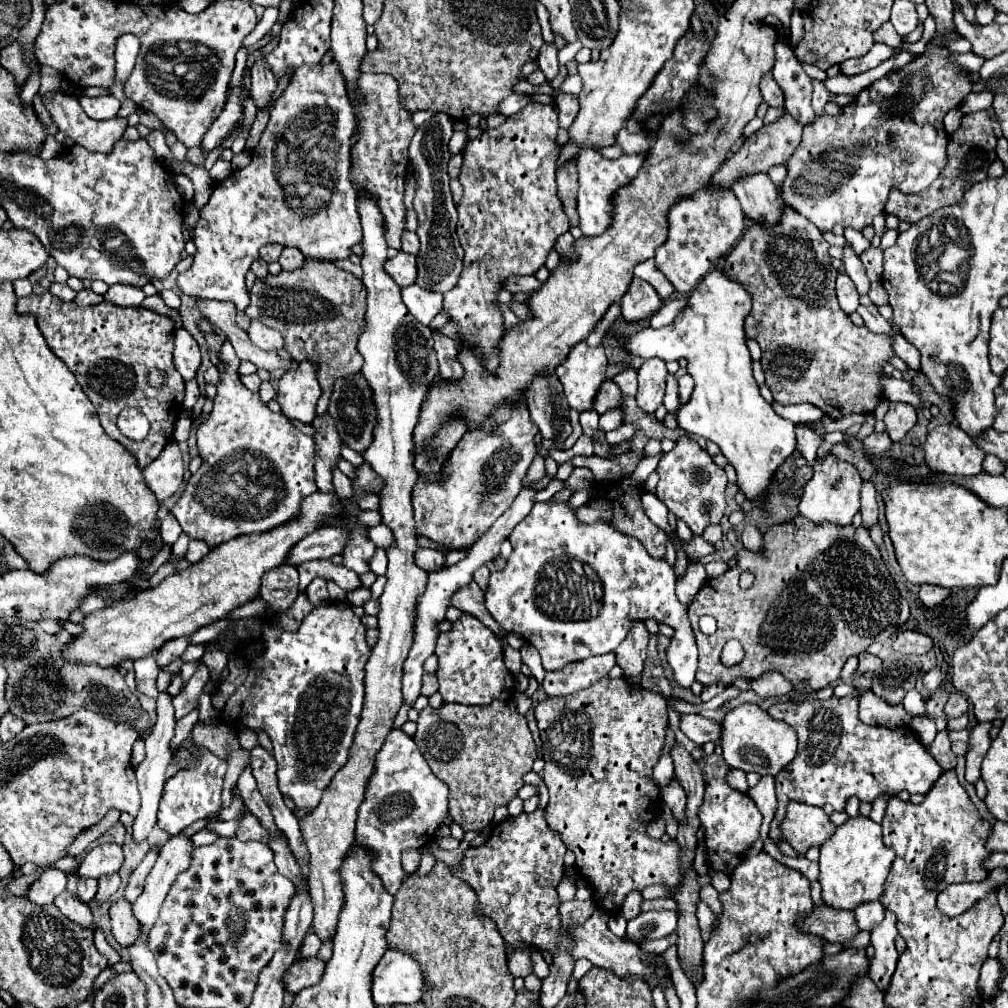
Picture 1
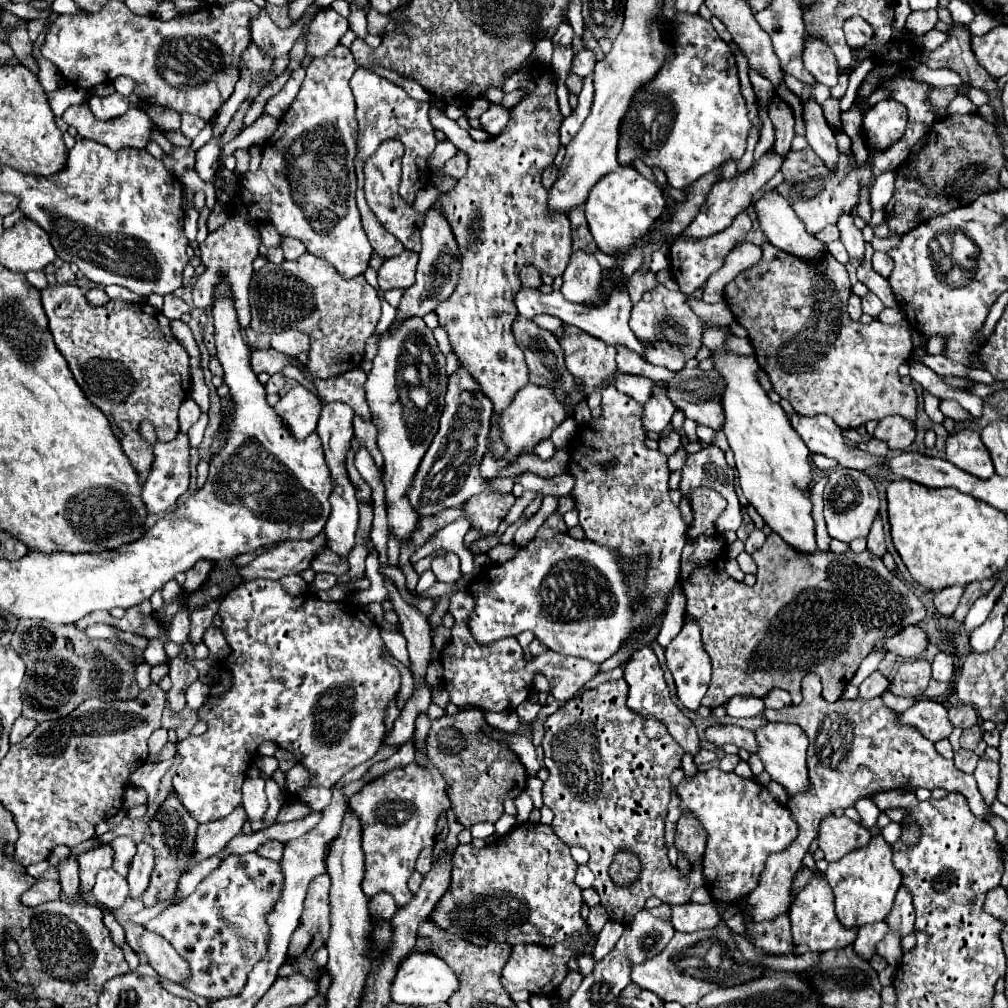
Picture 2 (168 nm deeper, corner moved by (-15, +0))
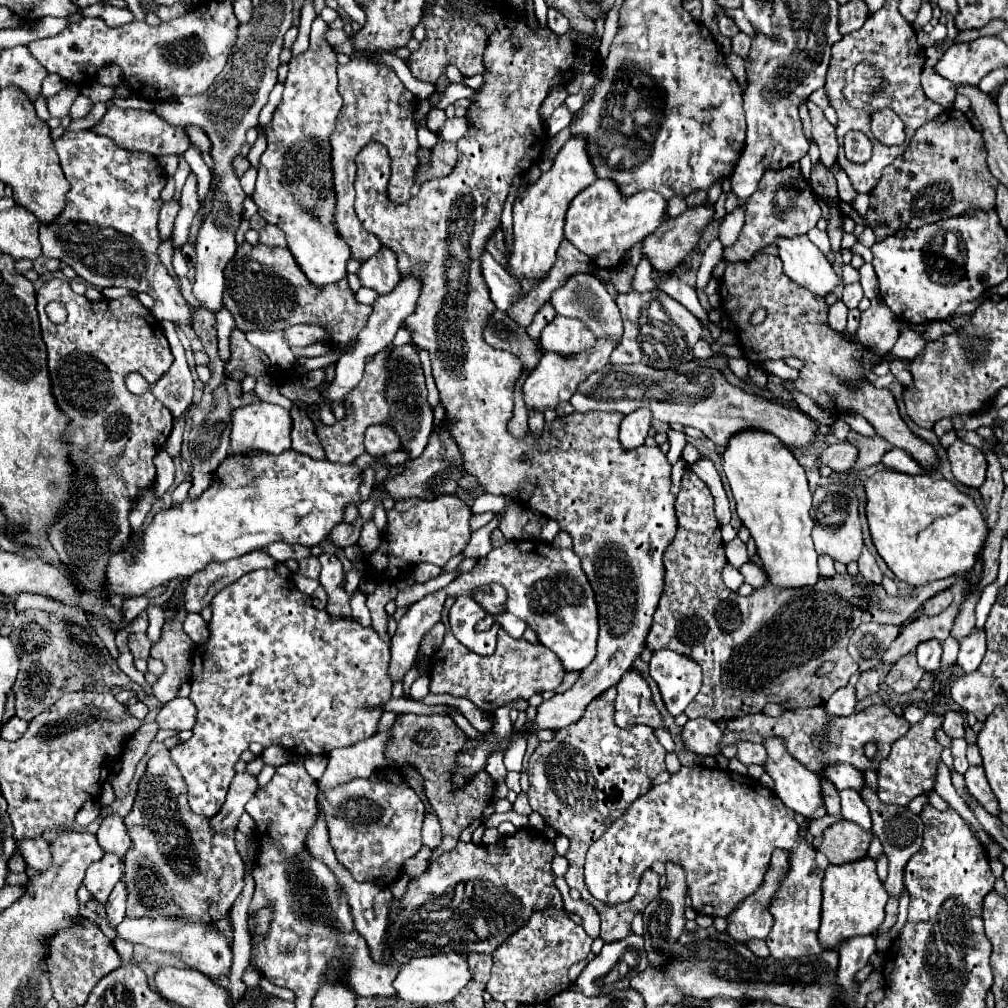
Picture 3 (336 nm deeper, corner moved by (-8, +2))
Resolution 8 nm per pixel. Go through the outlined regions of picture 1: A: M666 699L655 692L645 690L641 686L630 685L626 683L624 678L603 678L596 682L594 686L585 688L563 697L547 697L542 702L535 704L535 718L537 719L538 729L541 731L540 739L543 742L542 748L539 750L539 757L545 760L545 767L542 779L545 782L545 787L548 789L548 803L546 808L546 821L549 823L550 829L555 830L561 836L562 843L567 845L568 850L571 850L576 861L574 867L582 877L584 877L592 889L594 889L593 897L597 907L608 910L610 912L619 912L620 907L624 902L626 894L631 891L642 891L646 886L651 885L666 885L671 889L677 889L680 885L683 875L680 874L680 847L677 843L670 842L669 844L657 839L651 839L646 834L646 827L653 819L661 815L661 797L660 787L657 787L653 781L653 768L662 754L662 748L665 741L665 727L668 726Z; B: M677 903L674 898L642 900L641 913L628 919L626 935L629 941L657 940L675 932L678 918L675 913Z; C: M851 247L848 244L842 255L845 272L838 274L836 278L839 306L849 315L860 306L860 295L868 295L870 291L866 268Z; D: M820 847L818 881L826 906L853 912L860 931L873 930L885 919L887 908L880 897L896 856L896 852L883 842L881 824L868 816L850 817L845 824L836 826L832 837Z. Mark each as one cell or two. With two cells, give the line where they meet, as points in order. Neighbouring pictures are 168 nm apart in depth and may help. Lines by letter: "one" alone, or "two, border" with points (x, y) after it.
A: one
B: two, border (674, 911), (664, 908), (641, 913)
C: two, border (845, 271), (853, 283), (859, 295)
D: two, border (879, 899), (865, 901), (853, 911)

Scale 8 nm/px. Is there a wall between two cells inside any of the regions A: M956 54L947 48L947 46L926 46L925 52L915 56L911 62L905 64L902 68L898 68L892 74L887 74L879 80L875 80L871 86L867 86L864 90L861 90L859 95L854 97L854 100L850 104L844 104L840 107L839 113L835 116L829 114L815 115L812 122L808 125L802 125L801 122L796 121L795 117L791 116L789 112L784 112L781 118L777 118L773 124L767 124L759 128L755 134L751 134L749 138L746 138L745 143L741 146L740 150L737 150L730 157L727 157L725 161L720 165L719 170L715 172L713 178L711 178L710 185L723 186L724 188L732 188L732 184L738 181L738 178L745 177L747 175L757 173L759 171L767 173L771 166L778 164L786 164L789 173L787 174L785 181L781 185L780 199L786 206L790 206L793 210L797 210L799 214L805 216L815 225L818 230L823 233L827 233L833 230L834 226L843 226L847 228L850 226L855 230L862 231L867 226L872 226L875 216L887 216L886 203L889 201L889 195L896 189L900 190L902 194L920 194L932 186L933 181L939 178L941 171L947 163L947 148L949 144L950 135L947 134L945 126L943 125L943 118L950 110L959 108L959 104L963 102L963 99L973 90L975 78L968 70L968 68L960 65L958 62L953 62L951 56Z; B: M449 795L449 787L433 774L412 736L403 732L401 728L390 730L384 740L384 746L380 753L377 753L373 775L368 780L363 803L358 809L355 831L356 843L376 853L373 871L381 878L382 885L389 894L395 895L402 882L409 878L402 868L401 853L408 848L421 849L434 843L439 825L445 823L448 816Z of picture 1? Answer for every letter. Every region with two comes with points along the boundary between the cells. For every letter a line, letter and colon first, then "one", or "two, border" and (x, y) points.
A: two, border (804, 125), (800, 142), (786, 163)
B: one

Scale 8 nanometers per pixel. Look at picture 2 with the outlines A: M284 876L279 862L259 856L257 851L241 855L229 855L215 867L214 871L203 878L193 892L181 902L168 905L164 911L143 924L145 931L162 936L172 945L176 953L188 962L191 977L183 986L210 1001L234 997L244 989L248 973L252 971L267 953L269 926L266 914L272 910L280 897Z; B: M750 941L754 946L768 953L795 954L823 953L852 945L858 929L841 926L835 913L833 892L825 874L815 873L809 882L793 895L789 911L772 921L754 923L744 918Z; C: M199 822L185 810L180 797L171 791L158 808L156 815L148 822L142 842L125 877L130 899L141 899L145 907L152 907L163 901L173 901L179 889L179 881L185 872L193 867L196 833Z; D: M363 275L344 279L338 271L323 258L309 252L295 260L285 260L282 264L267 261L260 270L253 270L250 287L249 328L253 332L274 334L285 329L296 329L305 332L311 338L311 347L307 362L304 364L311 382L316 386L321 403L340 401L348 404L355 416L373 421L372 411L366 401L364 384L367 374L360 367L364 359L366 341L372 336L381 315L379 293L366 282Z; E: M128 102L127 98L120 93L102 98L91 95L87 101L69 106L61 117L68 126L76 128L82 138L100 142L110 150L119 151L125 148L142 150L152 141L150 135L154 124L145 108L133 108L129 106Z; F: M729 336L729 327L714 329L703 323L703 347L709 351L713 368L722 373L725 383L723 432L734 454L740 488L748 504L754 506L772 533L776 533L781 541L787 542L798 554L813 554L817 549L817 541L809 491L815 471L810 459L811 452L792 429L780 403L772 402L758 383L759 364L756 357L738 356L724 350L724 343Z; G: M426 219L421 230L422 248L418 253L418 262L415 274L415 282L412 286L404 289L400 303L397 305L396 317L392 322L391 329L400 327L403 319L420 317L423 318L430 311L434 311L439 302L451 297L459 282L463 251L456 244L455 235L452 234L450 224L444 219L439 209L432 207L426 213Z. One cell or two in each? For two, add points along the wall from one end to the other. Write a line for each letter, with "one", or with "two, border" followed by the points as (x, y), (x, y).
A: one
B: two, border (787, 912), (791, 933), (793, 953)
C: two, border (142, 841), (153, 850), (153, 865), (147, 887), (140, 896), (141, 898)
D: two, border (359, 367), (349, 369), (338, 376), (326, 378), (313, 377), (310, 379)
E: two, border (87, 101), (87, 106), (91, 113), (101, 120), (116, 117), (125, 112), (130, 106)
F: one
G: one

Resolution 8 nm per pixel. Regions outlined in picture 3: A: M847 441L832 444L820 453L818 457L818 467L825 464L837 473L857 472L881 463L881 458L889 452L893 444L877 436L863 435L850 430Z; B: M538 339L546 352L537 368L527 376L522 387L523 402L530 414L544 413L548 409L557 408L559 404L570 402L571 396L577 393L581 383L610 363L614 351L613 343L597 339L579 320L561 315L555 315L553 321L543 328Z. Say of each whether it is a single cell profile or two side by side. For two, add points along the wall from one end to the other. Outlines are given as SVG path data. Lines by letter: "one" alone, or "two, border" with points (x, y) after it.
A: two, border (846, 441), (852, 443), (858, 451), (856, 461), (851, 470)
B: two, border (597, 339), (590, 350), (574, 357), (546, 352)

